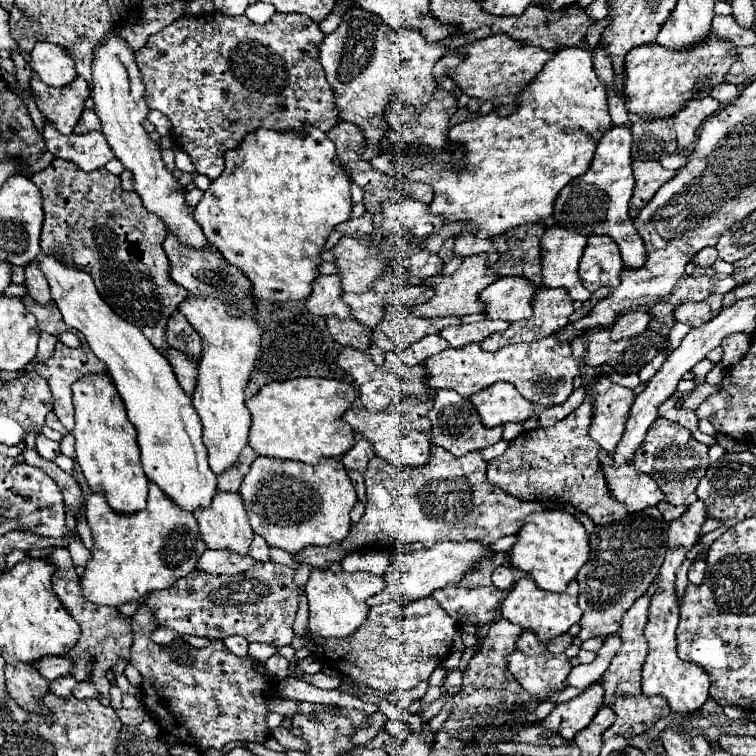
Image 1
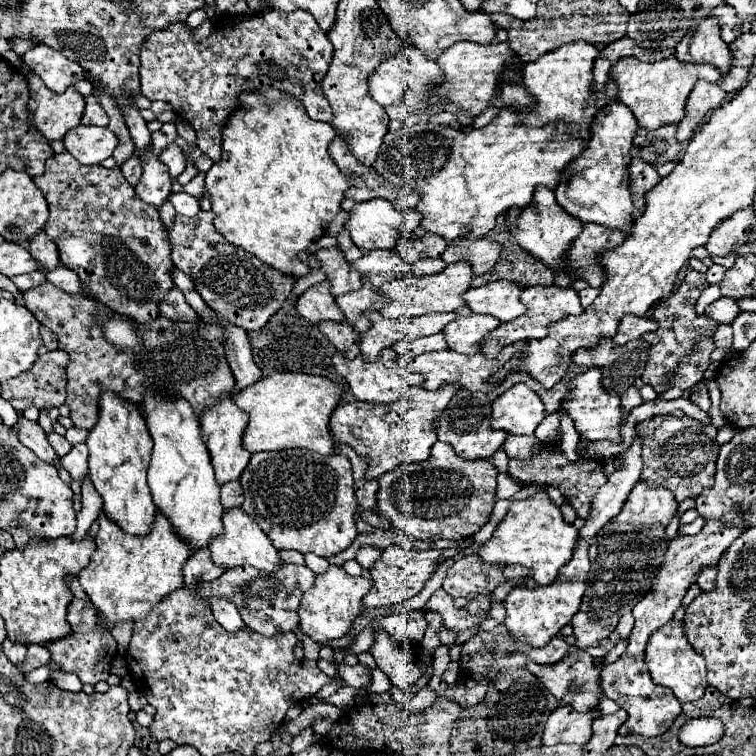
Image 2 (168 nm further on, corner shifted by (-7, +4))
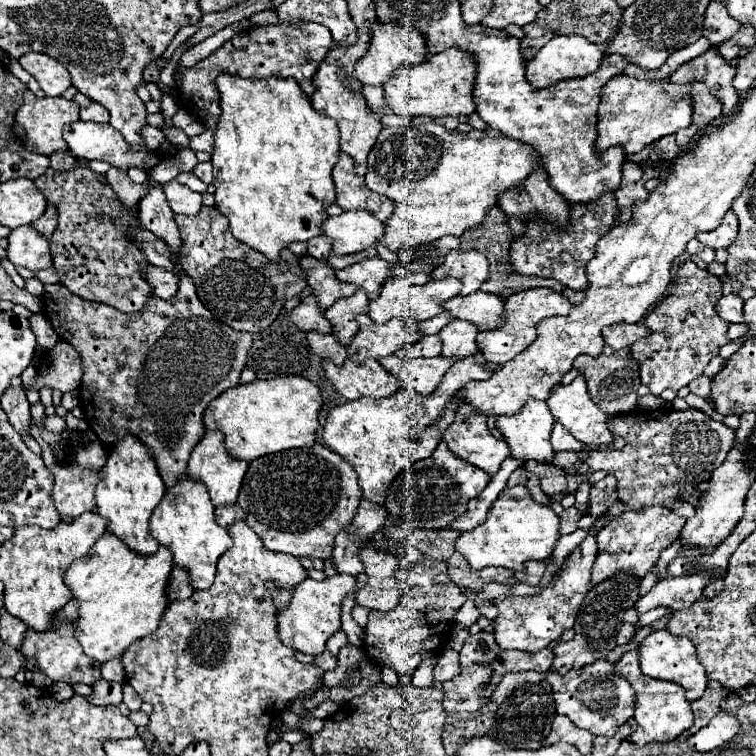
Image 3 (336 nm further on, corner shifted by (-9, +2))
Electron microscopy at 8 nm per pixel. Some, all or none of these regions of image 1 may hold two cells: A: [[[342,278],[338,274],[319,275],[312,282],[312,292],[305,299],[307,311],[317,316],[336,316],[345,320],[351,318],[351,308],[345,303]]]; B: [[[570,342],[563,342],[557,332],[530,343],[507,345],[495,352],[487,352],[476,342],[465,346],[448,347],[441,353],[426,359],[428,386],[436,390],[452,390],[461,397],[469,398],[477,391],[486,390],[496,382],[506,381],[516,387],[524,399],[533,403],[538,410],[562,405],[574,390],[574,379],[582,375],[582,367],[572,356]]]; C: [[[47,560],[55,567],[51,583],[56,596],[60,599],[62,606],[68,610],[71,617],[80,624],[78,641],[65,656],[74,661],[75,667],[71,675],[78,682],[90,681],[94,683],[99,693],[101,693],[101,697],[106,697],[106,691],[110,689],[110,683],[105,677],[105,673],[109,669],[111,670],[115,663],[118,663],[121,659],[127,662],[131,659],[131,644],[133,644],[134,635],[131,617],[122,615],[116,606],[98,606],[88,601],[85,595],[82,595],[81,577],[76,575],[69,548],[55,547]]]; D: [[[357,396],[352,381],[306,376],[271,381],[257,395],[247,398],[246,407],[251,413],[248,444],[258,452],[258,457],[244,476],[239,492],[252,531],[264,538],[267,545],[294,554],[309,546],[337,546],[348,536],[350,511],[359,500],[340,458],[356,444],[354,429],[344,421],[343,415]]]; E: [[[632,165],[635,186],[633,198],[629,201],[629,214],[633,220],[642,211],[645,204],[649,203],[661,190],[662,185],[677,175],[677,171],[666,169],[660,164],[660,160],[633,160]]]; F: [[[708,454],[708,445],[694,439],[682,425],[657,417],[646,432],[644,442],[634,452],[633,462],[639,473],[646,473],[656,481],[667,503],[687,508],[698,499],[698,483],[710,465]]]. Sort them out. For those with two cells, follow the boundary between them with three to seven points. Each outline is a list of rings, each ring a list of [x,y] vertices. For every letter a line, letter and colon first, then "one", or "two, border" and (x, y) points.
A: one
B: one
C: one
D: two, border (258, 456), (300, 460), (307, 464), (315, 464), (323, 457), (339, 459)
E: one
F: one

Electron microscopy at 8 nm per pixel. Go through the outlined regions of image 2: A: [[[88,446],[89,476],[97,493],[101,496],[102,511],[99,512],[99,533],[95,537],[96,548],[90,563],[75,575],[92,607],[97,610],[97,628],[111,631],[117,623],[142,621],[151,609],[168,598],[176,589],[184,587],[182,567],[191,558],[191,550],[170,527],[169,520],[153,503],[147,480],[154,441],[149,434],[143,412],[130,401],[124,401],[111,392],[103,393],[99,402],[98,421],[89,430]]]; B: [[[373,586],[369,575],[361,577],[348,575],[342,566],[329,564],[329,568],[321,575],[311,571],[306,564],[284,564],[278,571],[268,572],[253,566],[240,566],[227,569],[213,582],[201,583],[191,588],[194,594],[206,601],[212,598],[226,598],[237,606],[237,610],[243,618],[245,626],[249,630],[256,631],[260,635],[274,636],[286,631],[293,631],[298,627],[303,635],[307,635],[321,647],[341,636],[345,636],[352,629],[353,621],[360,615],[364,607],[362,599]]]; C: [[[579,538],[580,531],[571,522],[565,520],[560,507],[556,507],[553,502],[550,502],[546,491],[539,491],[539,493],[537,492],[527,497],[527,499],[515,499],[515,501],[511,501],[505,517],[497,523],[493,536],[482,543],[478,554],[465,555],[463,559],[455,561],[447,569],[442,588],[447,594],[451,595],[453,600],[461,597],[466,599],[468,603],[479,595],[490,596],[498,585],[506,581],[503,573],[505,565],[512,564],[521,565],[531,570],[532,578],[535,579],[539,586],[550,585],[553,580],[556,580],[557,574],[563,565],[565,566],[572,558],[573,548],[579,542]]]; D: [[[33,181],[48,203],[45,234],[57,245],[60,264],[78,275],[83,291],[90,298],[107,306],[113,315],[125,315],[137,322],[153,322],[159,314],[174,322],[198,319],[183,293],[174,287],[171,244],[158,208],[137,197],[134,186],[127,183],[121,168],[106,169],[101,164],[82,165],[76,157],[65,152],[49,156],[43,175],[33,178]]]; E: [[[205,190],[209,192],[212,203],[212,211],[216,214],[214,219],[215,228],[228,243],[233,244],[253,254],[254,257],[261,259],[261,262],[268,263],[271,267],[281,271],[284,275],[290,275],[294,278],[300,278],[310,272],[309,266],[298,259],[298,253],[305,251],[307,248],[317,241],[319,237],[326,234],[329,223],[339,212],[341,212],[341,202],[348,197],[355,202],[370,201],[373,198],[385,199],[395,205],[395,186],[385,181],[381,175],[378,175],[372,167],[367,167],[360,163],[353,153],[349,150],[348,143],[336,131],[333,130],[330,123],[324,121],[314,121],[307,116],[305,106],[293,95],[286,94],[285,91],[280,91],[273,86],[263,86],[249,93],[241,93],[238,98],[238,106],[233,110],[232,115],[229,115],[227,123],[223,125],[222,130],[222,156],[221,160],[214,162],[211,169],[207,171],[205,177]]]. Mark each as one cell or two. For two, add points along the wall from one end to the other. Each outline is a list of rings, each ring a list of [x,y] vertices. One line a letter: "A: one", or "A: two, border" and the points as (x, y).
A: two, border (102, 510), (123, 531), (137, 536), (146, 535), (154, 523), (157, 511)
B: two, border (316, 575), (312, 584), (300, 597), (300, 603), (296, 611), (298, 626)
C: two, border (478, 553), (478, 556), (485, 562), (500, 562), (504, 565)
D: two, border (173, 285), (159, 302), (158, 311), (160, 313)
E: two, border (336, 134), (330, 141), (327, 152), (348, 181), (345, 196)

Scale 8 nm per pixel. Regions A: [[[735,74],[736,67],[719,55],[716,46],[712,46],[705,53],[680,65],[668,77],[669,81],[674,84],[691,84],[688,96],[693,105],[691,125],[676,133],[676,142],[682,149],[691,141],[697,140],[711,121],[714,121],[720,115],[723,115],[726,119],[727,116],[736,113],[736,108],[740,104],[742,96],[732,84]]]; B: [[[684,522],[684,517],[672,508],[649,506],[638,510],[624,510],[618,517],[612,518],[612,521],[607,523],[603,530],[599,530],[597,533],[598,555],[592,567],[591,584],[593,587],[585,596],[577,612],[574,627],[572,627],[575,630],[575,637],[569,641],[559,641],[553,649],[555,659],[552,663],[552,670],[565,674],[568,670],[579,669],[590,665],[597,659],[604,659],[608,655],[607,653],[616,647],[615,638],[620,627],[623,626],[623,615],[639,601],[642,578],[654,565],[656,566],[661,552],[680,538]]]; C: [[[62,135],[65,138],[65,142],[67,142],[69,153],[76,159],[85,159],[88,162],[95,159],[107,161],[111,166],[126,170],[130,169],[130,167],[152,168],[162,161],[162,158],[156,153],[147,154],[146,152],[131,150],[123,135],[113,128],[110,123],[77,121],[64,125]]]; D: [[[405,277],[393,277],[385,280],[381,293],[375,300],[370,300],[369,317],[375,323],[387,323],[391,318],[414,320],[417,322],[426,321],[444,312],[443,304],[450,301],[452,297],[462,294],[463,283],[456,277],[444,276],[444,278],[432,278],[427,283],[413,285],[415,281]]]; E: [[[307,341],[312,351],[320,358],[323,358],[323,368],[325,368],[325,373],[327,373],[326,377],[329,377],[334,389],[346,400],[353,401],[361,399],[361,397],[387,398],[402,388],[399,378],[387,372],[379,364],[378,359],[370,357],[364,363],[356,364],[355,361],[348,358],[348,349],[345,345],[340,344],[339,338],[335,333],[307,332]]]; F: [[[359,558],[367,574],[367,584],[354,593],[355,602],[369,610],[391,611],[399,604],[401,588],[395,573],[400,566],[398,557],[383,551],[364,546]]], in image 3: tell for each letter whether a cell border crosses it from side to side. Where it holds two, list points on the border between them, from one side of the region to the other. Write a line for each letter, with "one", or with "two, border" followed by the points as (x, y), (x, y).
A: two, border (689, 83), (694, 80), (700, 80), (722, 105), (722, 114)
B: two, border (641, 579), (630, 572), (618, 571), (593, 587)
C: one
D: one
E: two, border (347, 357), (341, 365), (336, 364), (327, 357), (323, 358)
F: one

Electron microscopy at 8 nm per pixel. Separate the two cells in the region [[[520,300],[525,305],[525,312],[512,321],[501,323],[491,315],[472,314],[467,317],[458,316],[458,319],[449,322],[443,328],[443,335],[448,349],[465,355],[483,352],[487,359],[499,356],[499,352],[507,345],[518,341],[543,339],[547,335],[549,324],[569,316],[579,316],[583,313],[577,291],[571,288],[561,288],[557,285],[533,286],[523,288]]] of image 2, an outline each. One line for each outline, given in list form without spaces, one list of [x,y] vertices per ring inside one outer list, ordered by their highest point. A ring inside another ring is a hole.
[[[554,284],[523,288],[520,300],[525,305],[525,312],[522,312],[520,317],[506,323],[501,323],[499,327],[493,328],[493,331],[488,333],[484,340],[481,341],[479,352],[483,352],[487,359],[498,357],[499,352],[505,346],[512,345],[518,341],[543,339],[547,335],[550,323],[569,316],[579,316],[584,310],[575,289],[561,288]]]
[[[472,314],[467,317],[458,316],[458,319],[449,322],[443,328],[442,333],[448,349],[456,353],[473,355],[479,352],[485,336],[499,325],[501,321],[491,315]]]

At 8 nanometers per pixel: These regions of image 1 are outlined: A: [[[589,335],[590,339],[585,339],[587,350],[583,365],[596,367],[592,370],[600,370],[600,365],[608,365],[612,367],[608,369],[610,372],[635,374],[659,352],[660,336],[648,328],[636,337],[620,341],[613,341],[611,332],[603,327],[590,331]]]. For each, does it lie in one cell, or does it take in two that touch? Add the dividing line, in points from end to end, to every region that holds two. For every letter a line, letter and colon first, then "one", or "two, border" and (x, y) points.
A: one

